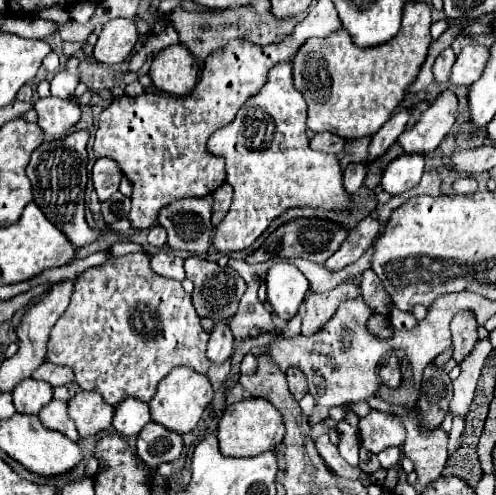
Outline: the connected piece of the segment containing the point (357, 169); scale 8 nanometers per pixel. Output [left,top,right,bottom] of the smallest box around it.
[344,163,366,193]

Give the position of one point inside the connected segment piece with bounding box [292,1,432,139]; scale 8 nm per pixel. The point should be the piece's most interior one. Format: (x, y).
(351, 92)

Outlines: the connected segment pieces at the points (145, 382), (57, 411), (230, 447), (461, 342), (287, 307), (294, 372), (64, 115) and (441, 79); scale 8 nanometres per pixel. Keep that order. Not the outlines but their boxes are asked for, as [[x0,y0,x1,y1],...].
[[46,253,210,405],[38,399,78,441],[218,399,284,457],[452,311,478,363],[266,261,308,321],[286,367,308,399],[34,97,80,137],[434,49,456,85]]

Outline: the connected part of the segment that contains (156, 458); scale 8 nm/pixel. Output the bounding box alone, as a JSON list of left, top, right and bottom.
[136,421,182,469]

